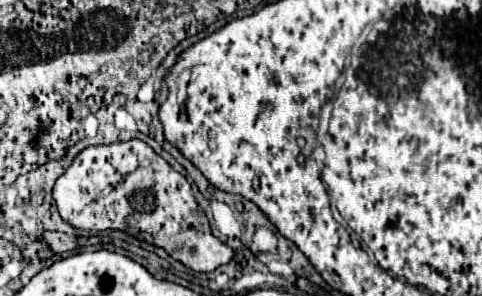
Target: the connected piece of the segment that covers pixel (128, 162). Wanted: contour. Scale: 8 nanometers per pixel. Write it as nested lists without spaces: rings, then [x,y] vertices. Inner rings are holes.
[[[143,140],[115,142],[109,146],[89,146],[85,148],[69,170],[57,180],[53,188],[53,198],[57,202],[61,218],[79,230],[121,230],[137,240],[155,244],[163,248],[171,258],[183,262],[195,272],[213,272],[223,264],[229,264],[235,252],[213,236],[209,220],[195,200],[191,184],[183,174],[173,170],[159,154],[153,152]]]

